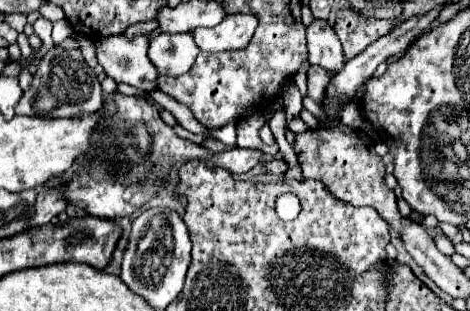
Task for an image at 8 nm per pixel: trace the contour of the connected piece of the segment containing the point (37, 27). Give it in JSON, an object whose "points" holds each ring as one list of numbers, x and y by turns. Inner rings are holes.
{"points":[[40,16,33,24,34,33,42,40,42,48,37,52,36,58,38,62,44,57,44,55,54,47,52,40,52,23,47,19]]}

